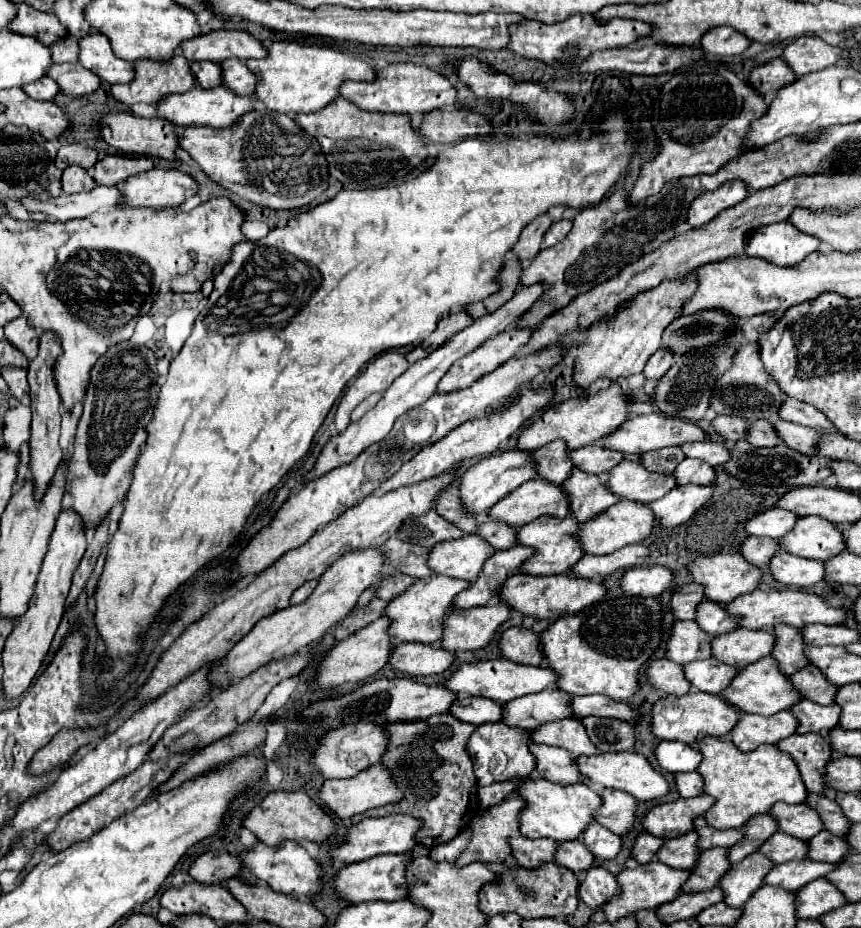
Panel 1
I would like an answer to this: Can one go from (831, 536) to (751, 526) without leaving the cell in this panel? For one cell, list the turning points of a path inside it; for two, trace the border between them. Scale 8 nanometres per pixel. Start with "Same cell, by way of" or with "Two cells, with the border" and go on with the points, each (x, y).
Two cells, with the border (778, 540), (783, 535), (786, 535), (789, 531), (791, 531), (791, 529), (795, 526), (798, 517)

